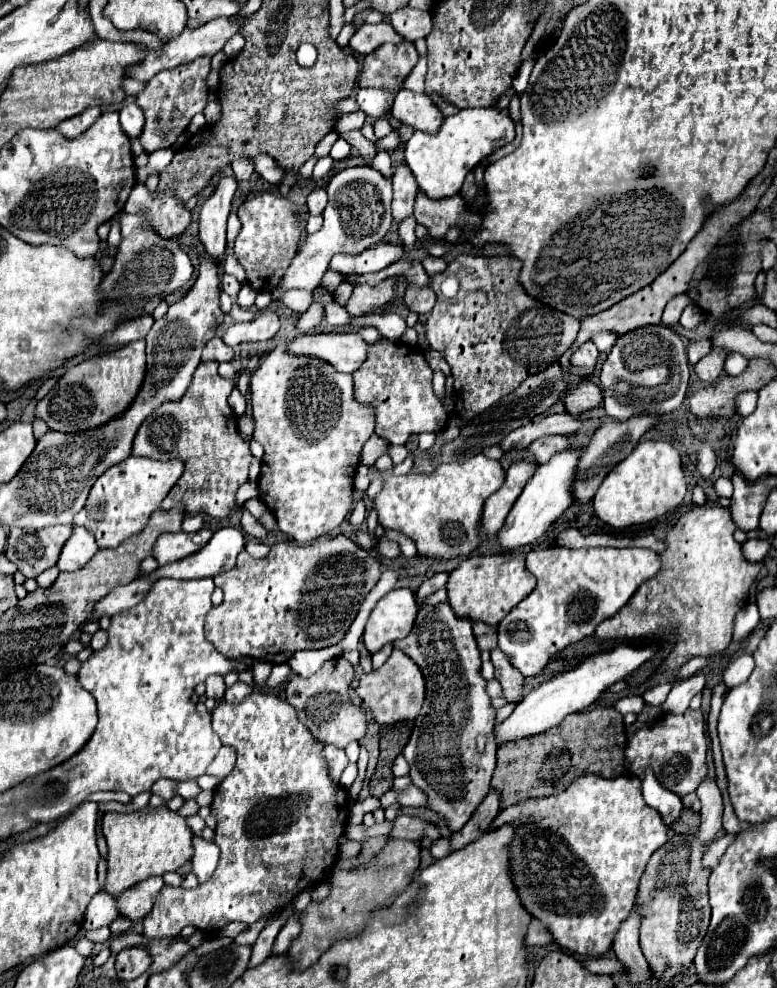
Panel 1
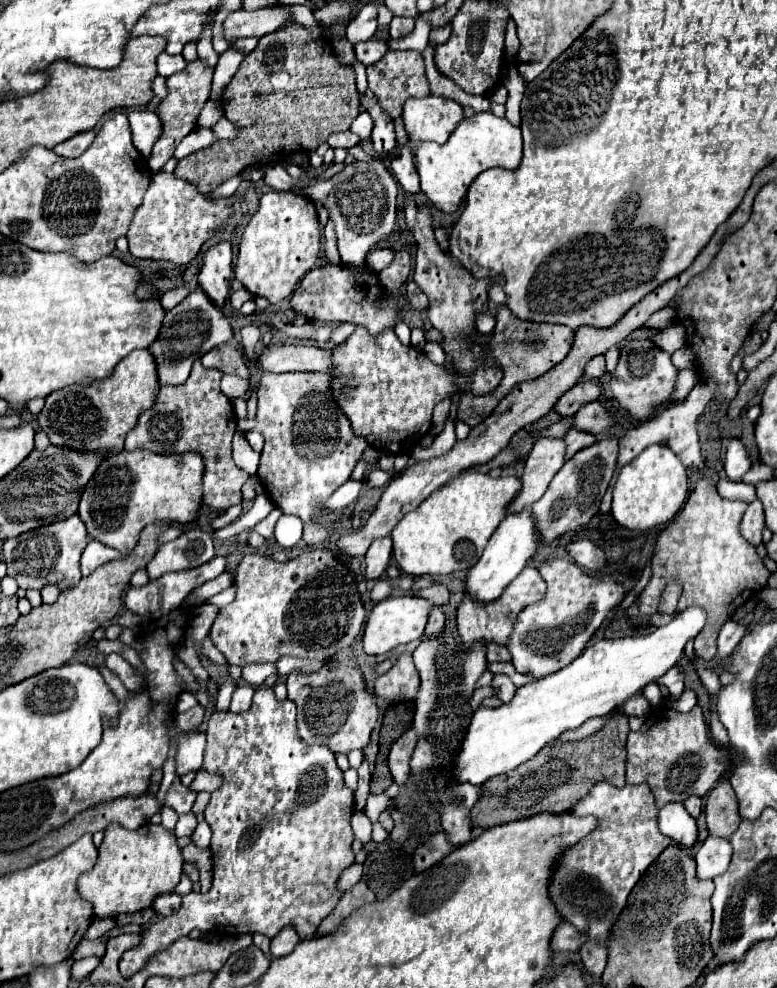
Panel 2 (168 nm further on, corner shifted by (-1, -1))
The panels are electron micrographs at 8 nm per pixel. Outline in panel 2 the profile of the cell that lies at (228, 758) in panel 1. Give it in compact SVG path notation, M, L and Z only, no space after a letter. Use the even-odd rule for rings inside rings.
M198 770L198 778L190 784L192 792L214 792L220 786L220 776L212 776L204 770Z

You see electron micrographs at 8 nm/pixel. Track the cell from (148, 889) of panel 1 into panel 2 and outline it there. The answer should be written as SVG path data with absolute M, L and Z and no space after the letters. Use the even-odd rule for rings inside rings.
M168 894L168 896L158 896L152 908L154 908L160 916L170 916L170 914L178 912L180 906L182 906L182 896L180 896L180 894Z

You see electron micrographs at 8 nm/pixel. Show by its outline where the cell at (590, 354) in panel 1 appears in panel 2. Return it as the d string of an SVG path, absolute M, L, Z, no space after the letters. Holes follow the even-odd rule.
M596 356L596 360L592 360L586 368L586 376L588 378L602 378L606 374L606 362L604 356Z

